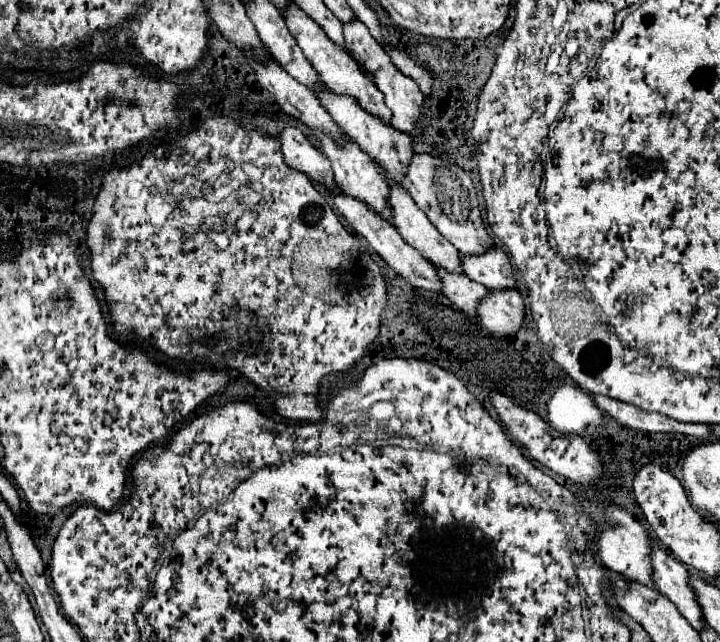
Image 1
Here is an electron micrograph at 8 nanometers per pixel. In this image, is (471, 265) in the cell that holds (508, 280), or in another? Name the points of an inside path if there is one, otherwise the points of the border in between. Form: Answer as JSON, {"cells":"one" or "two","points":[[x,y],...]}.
{"cells":"one","points":[[496,277],[487,270]]}

